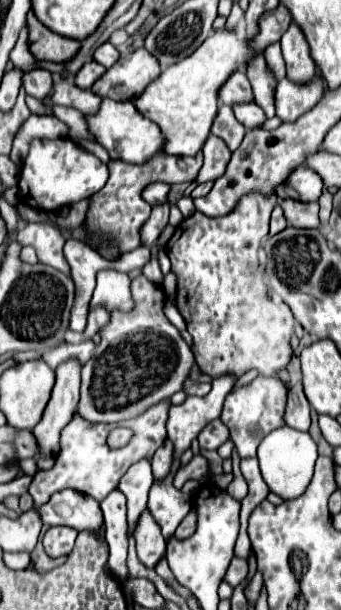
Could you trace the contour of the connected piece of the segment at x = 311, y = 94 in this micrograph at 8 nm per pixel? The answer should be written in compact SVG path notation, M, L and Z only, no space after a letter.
M314 75L310 83L296 85L290 79L282 79L276 87L276 115L282 121L296 121L310 111L324 95L324 79Z

